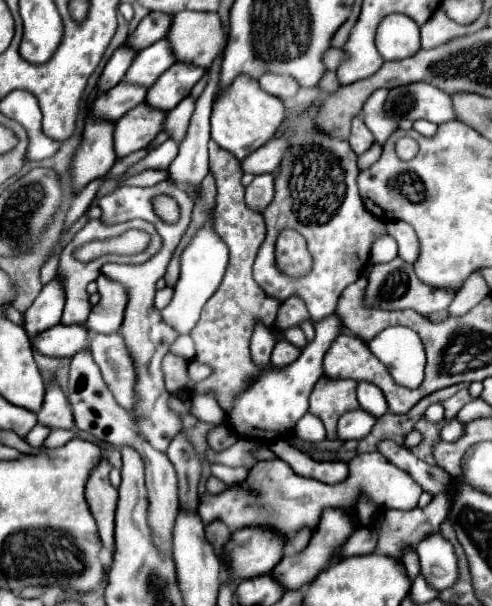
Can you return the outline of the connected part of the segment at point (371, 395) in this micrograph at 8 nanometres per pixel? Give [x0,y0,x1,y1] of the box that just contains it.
[357,382,389,418]

